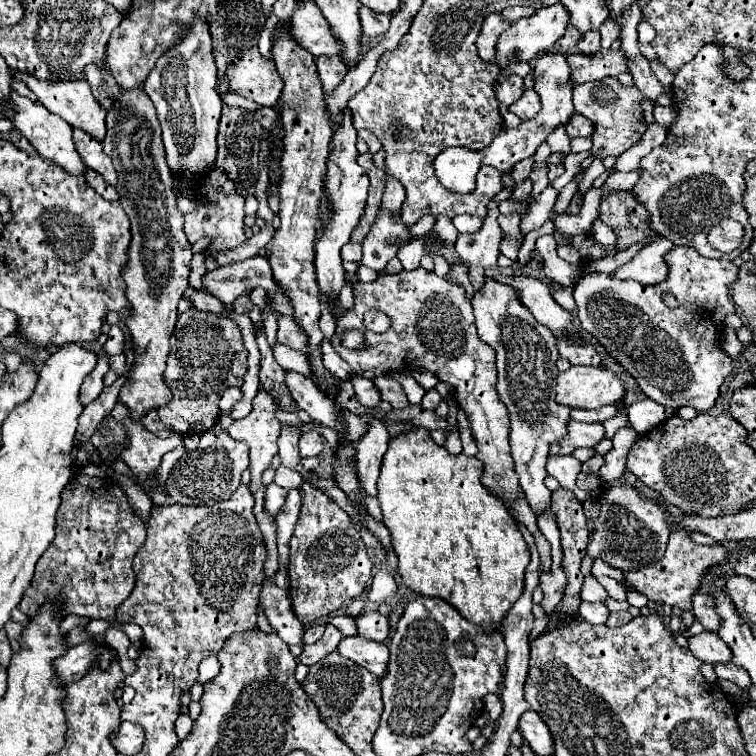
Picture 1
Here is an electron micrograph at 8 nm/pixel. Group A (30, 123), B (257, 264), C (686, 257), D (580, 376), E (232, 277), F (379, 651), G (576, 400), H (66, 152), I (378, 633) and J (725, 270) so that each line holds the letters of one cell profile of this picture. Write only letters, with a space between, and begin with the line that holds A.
A H
B E
C J
D G
F
I

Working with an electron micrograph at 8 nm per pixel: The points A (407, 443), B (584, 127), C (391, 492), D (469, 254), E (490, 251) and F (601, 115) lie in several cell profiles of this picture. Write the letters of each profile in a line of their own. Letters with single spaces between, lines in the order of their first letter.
A C
B
D E
F

